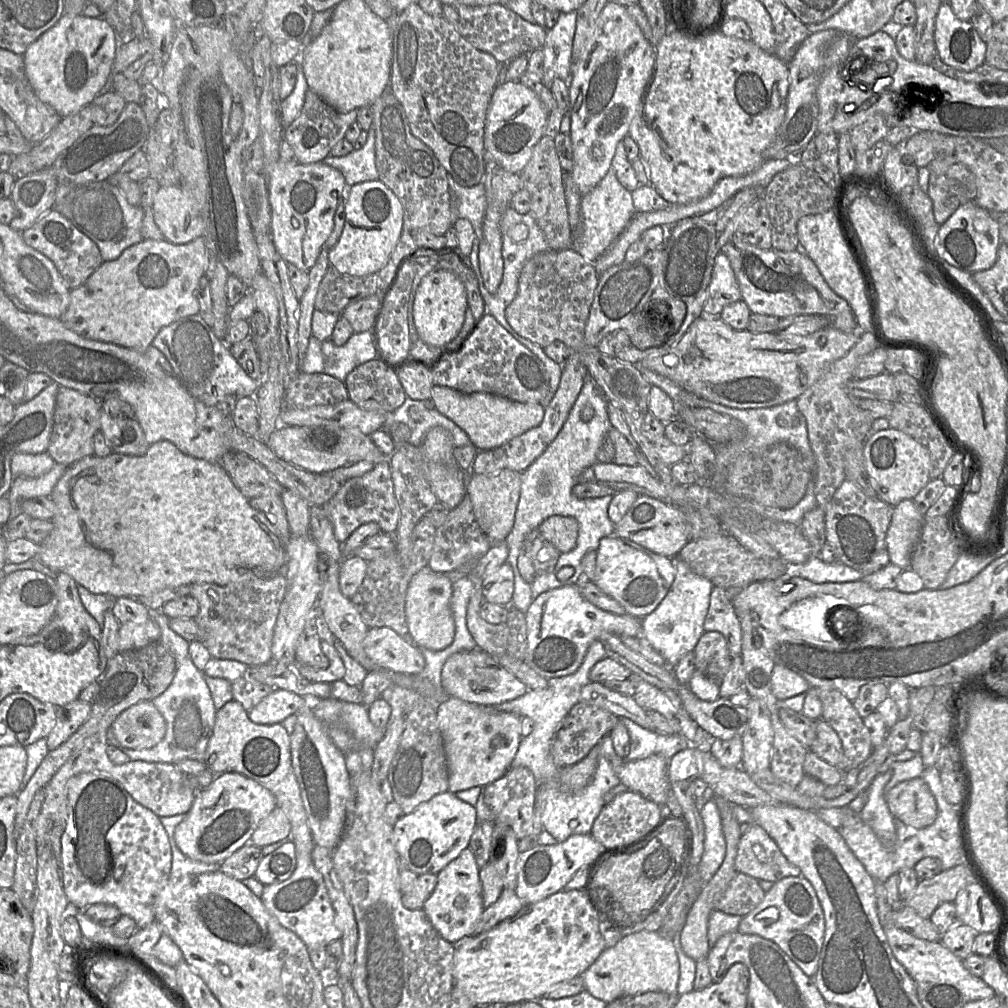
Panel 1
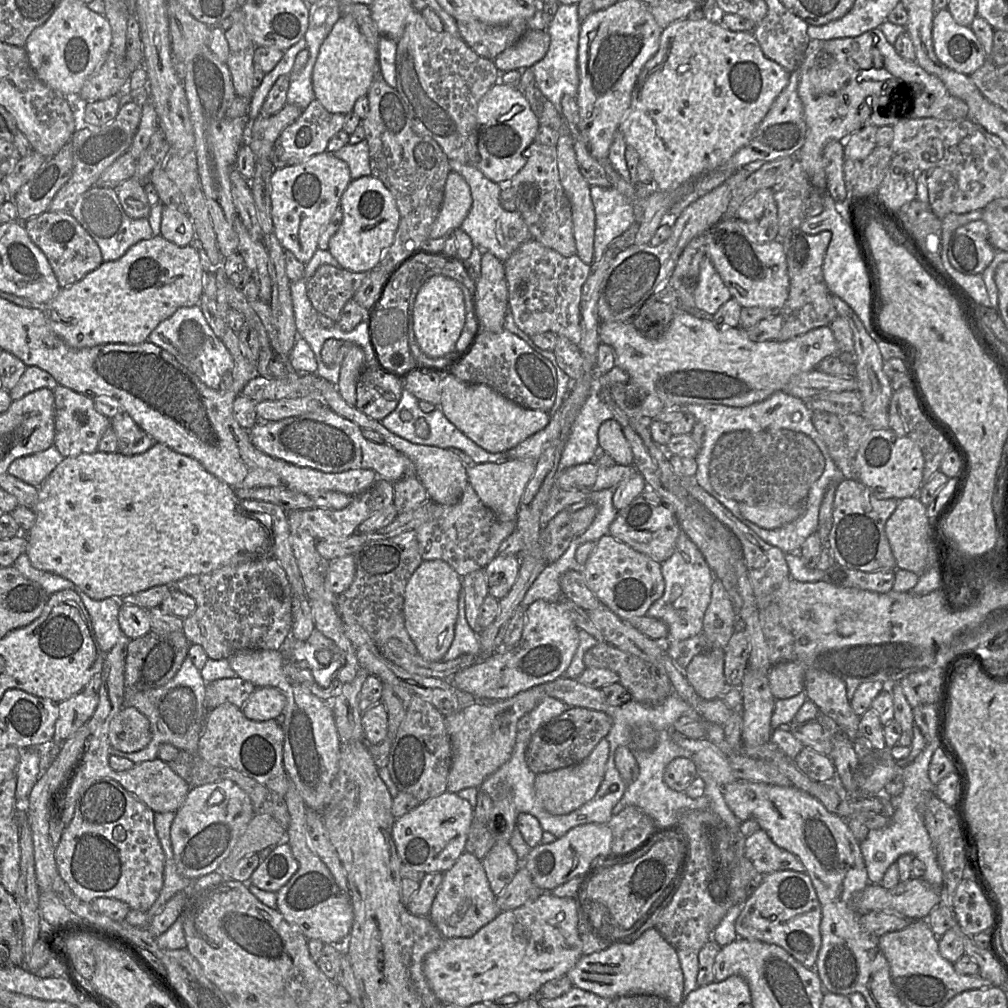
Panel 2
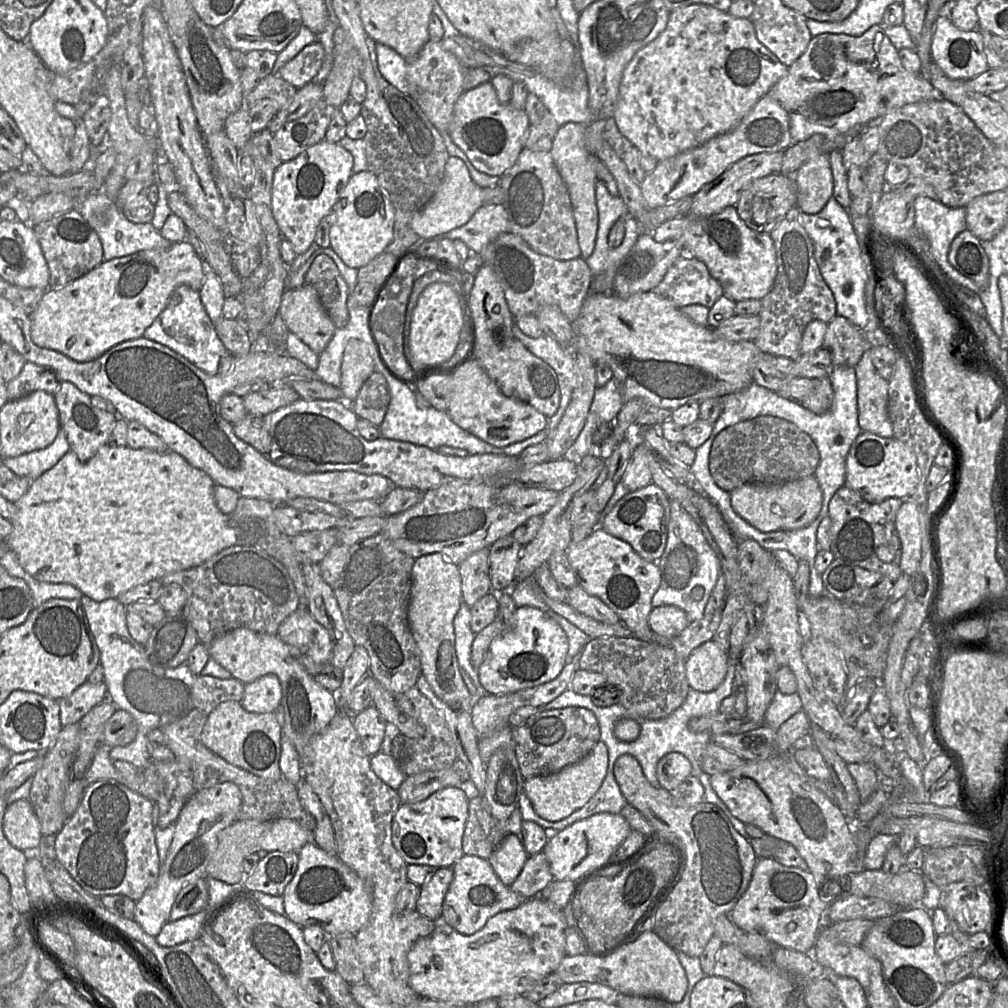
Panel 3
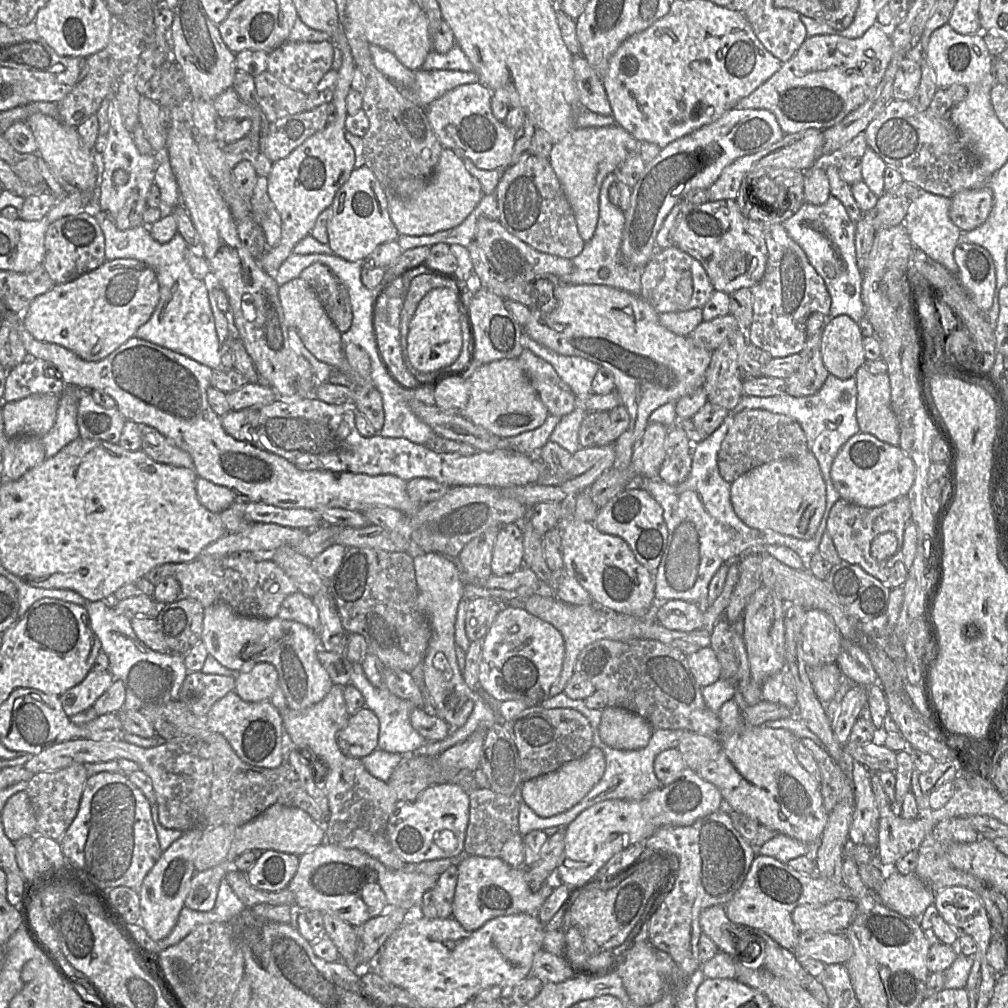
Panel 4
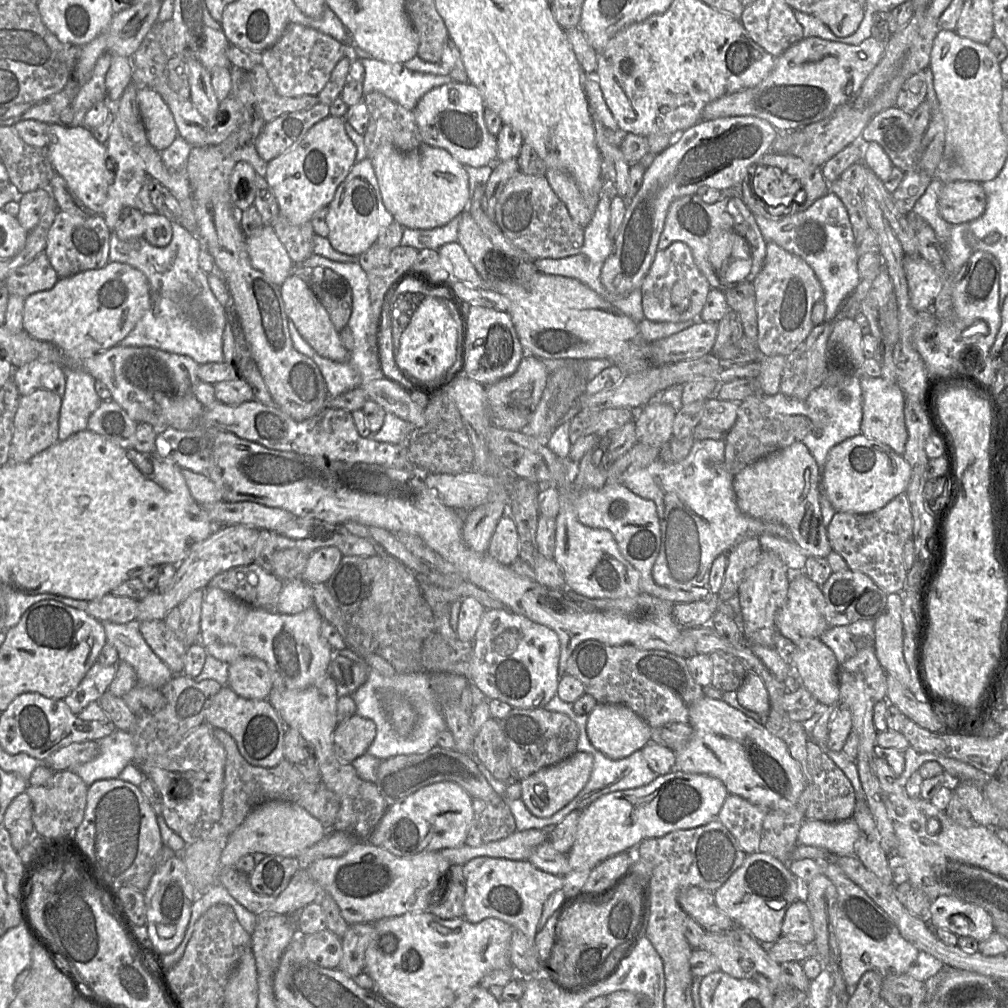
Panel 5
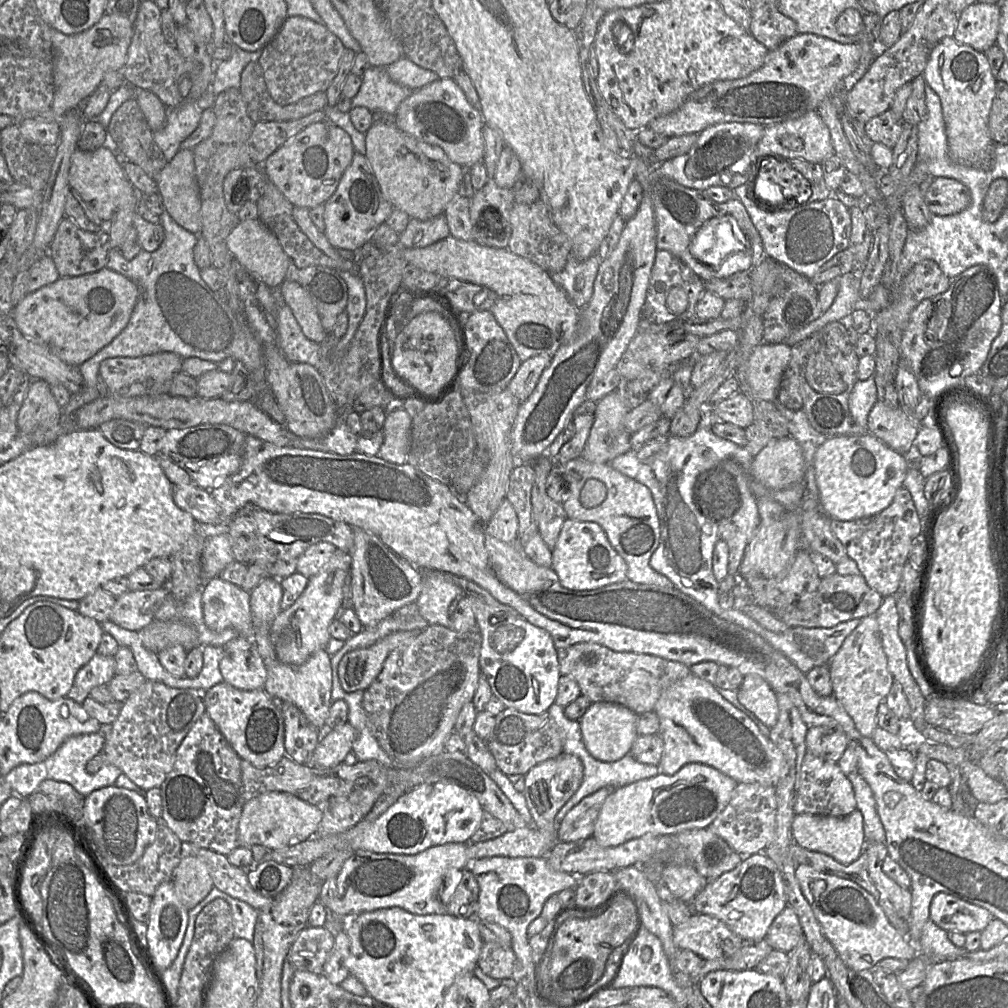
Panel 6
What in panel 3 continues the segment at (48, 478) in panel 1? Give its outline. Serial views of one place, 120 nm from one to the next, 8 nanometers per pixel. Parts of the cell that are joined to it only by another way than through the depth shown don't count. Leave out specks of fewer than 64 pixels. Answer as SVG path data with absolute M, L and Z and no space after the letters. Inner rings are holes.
M60 427L55 440L47 447L1 462L15 473L31 481L51 469L70 450L64 430Z

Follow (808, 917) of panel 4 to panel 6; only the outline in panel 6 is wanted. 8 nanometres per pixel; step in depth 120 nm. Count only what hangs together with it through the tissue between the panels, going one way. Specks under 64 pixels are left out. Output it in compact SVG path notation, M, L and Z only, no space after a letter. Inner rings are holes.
M787 905L771 923L764 940L774 950L787 953L804 937L795 911Z

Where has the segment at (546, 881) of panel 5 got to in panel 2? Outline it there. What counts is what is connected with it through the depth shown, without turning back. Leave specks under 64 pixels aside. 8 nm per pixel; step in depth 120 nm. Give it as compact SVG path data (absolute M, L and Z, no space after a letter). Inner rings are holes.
M464 851L456 863L443 873L442 883L437 890L428 917L444 939L471 937L501 912L496 899L497 896L490 888L482 860Z

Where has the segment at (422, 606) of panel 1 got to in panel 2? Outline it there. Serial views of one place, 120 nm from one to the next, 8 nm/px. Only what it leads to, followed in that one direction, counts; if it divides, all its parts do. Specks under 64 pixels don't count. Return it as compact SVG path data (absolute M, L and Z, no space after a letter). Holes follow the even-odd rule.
M439 559L423 560L407 583L405 627L418 653L428 661L441 661L453 642L461 589L462 578L447 562Z

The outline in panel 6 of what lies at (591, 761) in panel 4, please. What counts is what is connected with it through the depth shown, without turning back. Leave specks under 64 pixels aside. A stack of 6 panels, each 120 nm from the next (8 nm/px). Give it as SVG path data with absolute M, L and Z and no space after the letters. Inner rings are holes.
M561 754L555 758L543 761L524 776L525 789L523 795L533 818L533 825L546 839L550 841L550 850L559 841L557 839L557 824L555 816L564 804L580 787L584 776L584 767L581 760L572 754Z

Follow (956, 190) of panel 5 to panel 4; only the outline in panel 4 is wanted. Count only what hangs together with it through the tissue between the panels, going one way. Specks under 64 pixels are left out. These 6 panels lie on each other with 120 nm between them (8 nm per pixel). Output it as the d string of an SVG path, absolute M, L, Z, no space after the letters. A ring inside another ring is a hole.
M989 186L962 190L951 198L949 217L962 232L972 231L987 220L993 201Z

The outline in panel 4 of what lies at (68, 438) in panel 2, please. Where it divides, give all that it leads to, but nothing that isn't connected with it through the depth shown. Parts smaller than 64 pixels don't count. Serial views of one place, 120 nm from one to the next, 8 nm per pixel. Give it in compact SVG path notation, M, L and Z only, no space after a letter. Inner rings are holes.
M79 390L77 410L77 426L79 437L87 440L100 440L111 444L118 444L126 419L117 408L104 408L93 400L89 390Z

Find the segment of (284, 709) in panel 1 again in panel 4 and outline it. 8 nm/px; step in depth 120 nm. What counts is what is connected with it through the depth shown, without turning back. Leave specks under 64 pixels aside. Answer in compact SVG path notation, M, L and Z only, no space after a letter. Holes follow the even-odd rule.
M261 662L250 669L234 673L237 695L246 702L262 702L271 699L279 686L279 677L275 667Z

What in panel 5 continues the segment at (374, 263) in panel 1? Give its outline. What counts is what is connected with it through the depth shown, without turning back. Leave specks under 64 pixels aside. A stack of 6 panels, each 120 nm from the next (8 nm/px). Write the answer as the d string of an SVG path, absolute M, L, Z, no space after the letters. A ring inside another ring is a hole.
M369 158L356 162L344 181L337 187L333 200L328 205L326 223L329 229L327 239L338 252L360 256L377 242L380 234L394 221L392 214L385 208L380 194L378 181Z

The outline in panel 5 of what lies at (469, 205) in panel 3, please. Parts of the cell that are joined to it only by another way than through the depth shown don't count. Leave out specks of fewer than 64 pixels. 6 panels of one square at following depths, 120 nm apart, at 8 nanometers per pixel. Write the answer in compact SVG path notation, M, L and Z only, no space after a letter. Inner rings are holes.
M422 144L414 151L402 152L393 145L382 145L369 159L385 208L405 228L444 226L464 211L470 200L469 176L446 149Z

